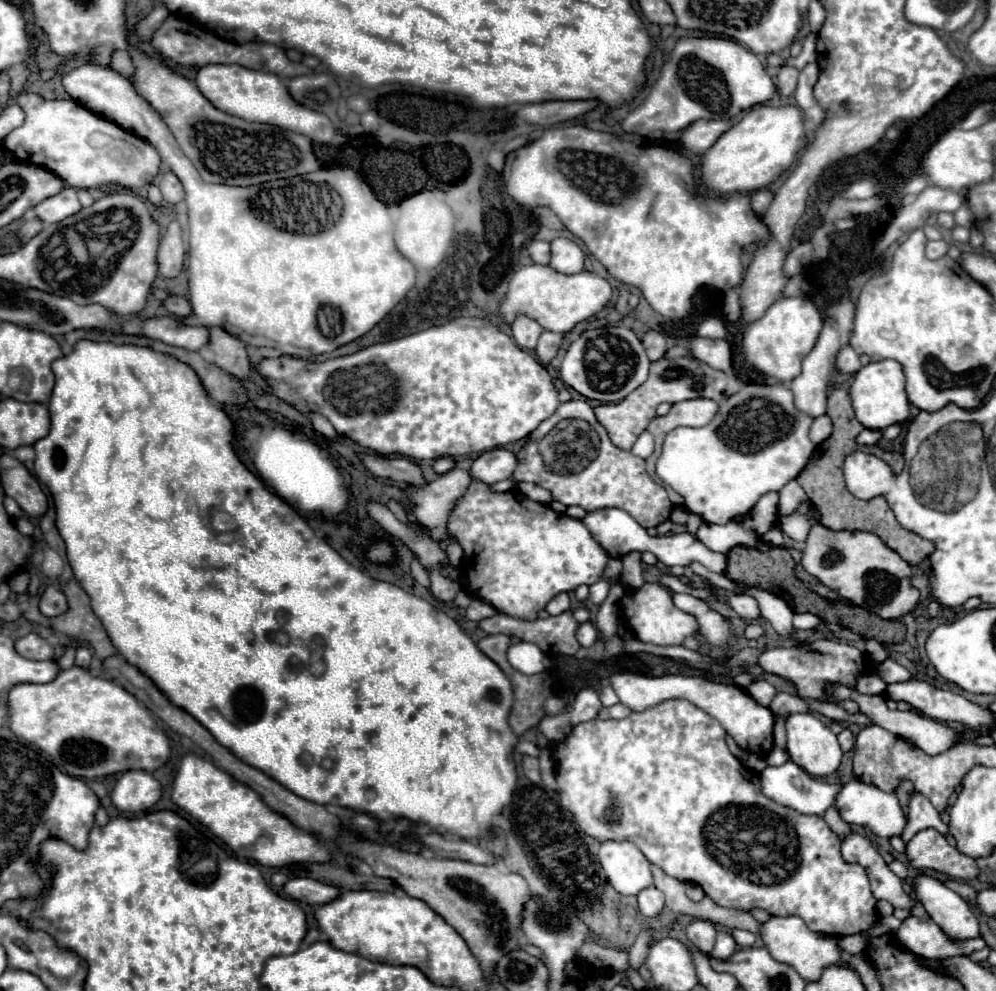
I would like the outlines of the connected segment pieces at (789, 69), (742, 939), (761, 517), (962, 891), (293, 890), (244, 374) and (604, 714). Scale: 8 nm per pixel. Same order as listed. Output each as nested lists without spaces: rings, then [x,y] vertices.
[[[781,66],[779,76],[777,76],[777,88],[779,88],[781,96],[791,96],[795,92],[797,76],[799,76],[797,68],[793,68],[793,66]]]
[[[733,930],[733,938],[735,938],[735,942],[741,946],[741,948],[749,948],[749,946],[753,946],[753,942],[755,942],[755,934],[751,934],[751,932],[747,932],[747,930]]]
[[[777,492],[763,494],[755,508],[741,520],[731,520],[721,526],[703,522],[695,536],[713,552],[725,554],[738,545],[757,548],[765,532],[777,522],[777,500]]]
[[[947,880],[947,888],[951,888],[953,892],[957,892],[961,898],[965,900],[975,900],[975,890],[969,884],[959,884],[957,880]]]
[[[293,878],[285,884],[285,894],[291,896],[297,902],[309,904],[309,906],[323,906],[335,900],[341,892],[335,886],[323,884],[313,878]]]
[[[209,328],[211,338],[209,338],[209,348],[215,354],[215,364],[219,368],[223,368],[225,372],[249,380],[251,376],[251,360],[247,356],[247,350],[243,346],[243,342],[231,334],[227,334],[223,328]]]
[[[615,704],[615,706],[611,706],[611,708],[603,708],[603,710],[599,712],[599,718],[625,718],[625,716],[629,716],[629,714],[631,714],[631,710],[629,710],[627,706]]]

